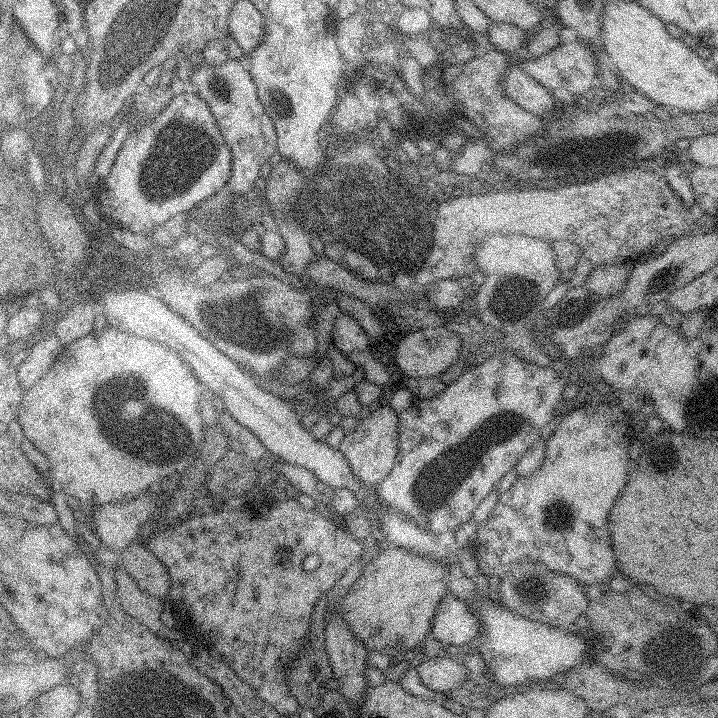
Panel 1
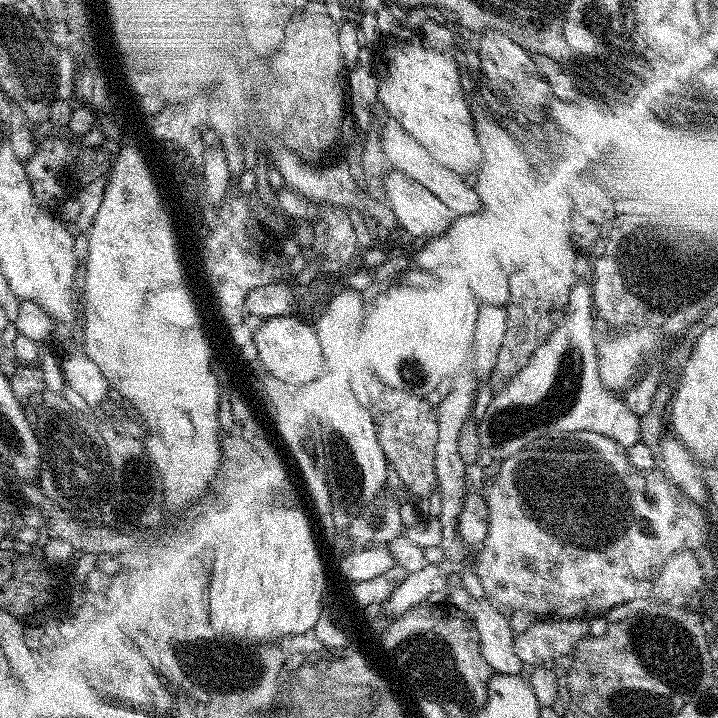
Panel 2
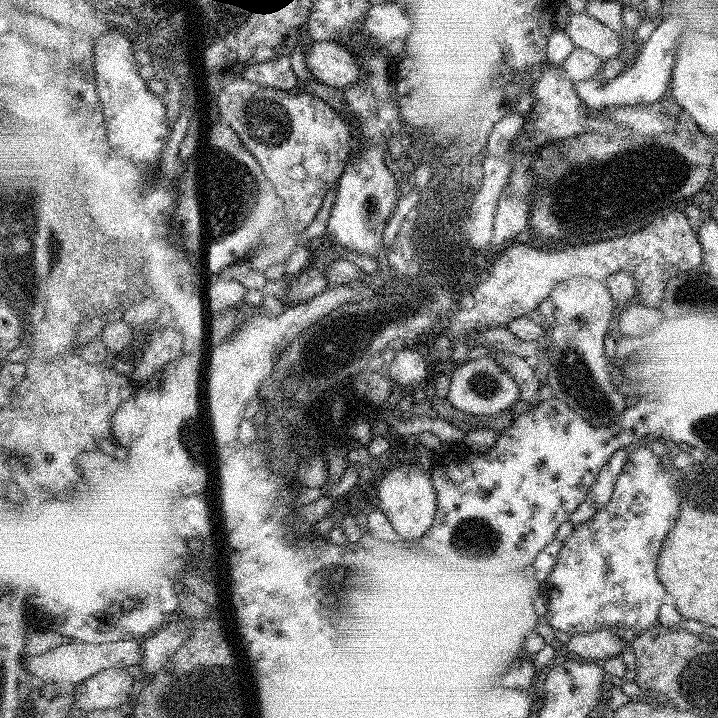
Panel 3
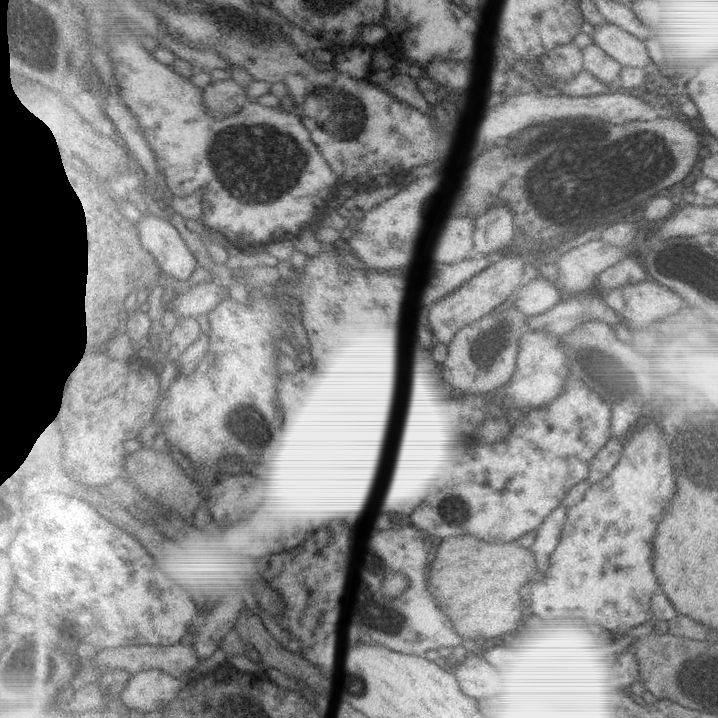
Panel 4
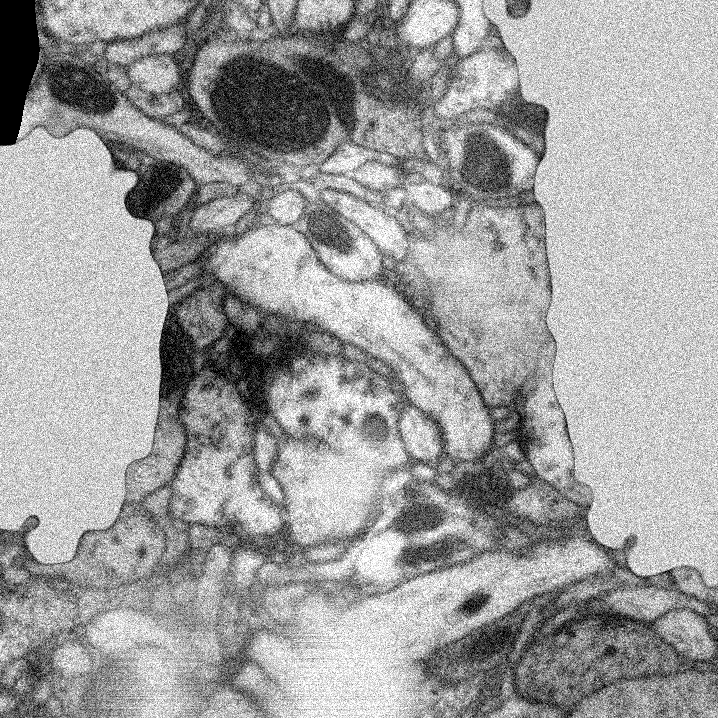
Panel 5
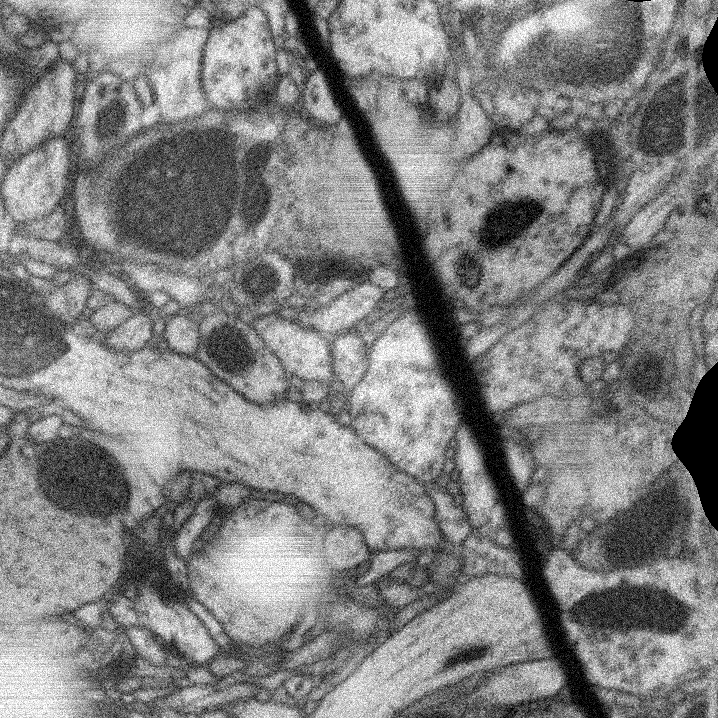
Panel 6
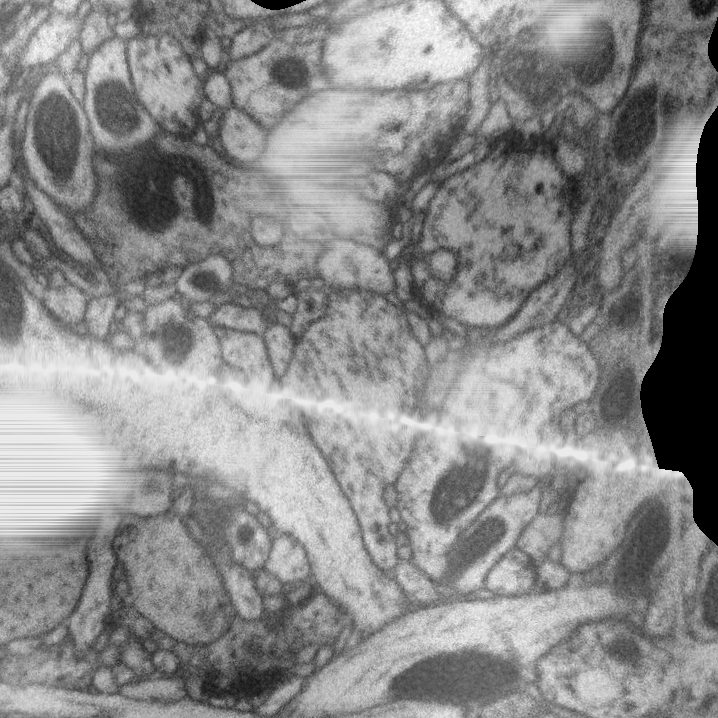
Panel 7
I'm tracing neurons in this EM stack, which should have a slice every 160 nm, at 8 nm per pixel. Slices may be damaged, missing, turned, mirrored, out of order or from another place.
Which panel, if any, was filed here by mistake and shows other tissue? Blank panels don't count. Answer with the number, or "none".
2

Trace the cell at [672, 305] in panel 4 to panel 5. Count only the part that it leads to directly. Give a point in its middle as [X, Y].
[214, 216]

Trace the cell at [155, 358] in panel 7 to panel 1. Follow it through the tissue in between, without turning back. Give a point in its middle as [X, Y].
[427, 352]

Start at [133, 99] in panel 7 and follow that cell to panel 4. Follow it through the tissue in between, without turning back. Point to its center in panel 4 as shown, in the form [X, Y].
[598, 62]

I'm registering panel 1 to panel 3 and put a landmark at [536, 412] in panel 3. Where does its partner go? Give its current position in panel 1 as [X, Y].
[481, 370]

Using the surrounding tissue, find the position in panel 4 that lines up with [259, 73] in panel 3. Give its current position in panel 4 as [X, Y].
[348, 61]

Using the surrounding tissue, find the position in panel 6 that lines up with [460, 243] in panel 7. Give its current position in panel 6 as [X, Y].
[476, 225]

